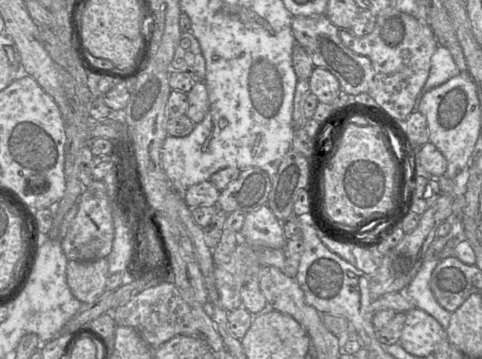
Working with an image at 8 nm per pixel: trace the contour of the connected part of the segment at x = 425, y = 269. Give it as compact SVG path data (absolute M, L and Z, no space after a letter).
M460 217L452 218L451 229L446 236L436 236L434 238L425 253L419 270L403 290L404 295L415 307L418 307L435 318L444 329L448 327L452 313L445 310L436 301L430 289L430 278L433 269L440 261L438 258L439 253L450 239L465 239L464 227Z

